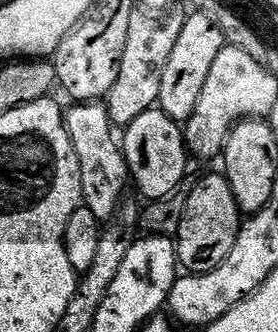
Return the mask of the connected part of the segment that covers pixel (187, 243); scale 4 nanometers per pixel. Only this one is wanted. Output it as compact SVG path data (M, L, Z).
M225 173L206 174L195 181L188 192L188 200L184 204L184 216L180 220L180 228L174 238L174 249L178 251L178 265L183 271L199 274L208 268L216 268L224 256L232 248L238 235L240 211L236 204L236 196L232 196L232 188L228 184Z

